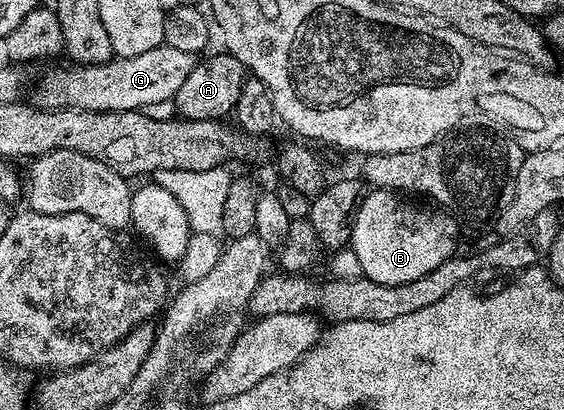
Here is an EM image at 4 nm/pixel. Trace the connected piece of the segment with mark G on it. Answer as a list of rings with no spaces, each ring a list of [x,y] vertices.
[[[163,43],[155,50],[146,50],[134,56],[117,56],[105,64],[86,64],[71,66],[69,70],[49,72],[37,84],[31,97],[38,108],[77,108],[80,112],[136,112],[155,106],[155,102],[172,100],[173,95],[183,86],[183,82],[195,70],[198,57],[187,54],[184,50],[175,50],[175,46]]]

